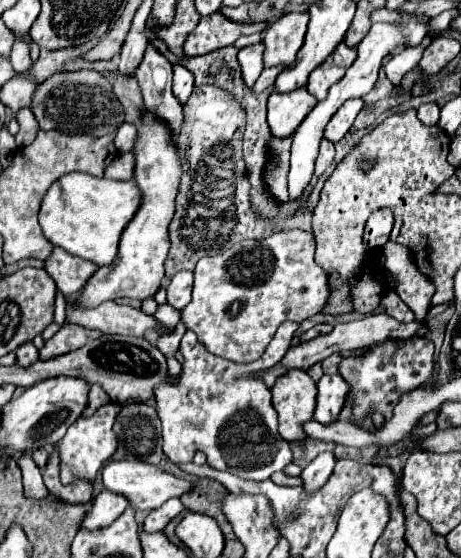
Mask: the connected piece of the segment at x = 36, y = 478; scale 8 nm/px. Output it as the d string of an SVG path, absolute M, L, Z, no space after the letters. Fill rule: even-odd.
M21 453L19 467L23 471L23 489L25 489L25 495L27 497L35 497L35 499L47 497L47 489L45 489L45 483L43 483L41 467L31 459L31 453Z

